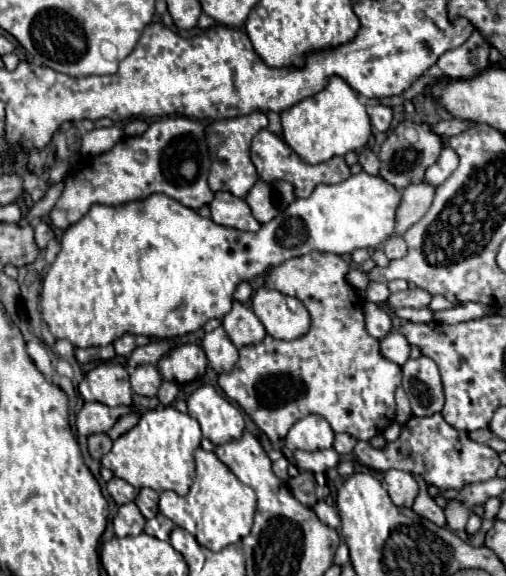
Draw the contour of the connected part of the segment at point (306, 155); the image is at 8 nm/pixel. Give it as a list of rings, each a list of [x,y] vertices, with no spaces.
[[[332,77],[328,87],[314,97],[302,99],[290,109],[282,111],[284,141],[308,163],[322,163],[336,155],[346,155],[364,147],[370,139],[370,117],[366,107],[358,101],[356,91],[340,77]]]

